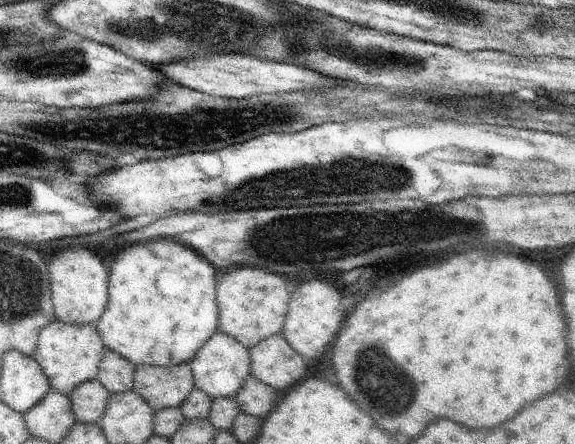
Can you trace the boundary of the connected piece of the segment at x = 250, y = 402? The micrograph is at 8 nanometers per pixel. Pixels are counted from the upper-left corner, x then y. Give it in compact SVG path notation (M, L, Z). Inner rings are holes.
M249 374L236 396L241 412L265 418L280 400L281 394Z

